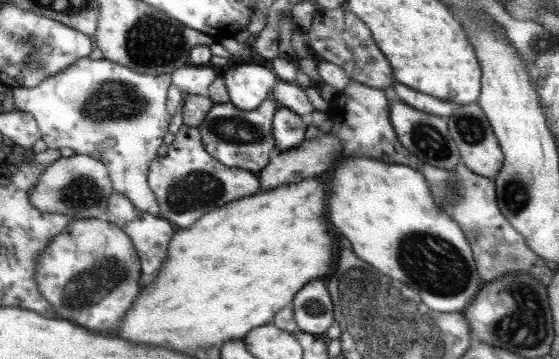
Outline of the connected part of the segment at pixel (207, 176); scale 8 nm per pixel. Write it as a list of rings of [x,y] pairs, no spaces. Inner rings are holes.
[[[182,124],[174,135],[174,141],[167,147],[164,157],[152,159],[146,176],[147,185],[159,206],[158,217],[170,221],[176,228],[186,228],[201,214],[259,192],[257,175],[249,170],[228,168],[212,158],[203,149],[195,127]]]

